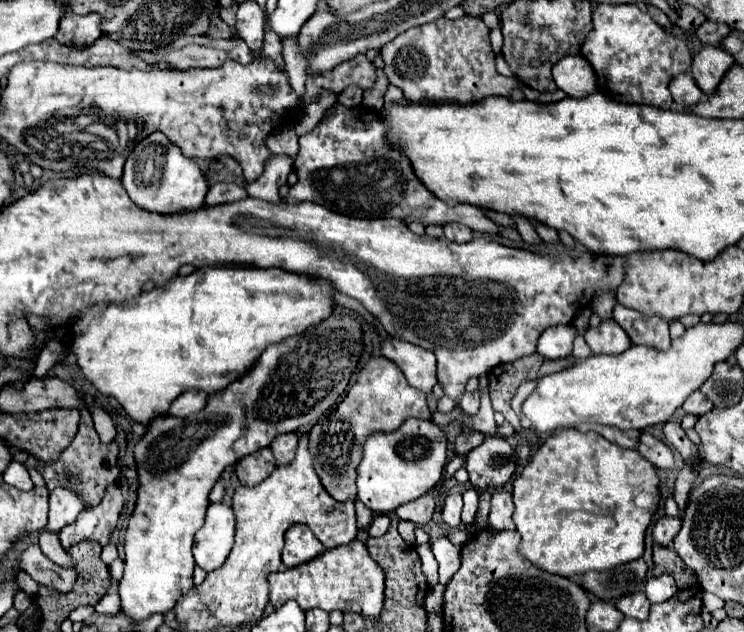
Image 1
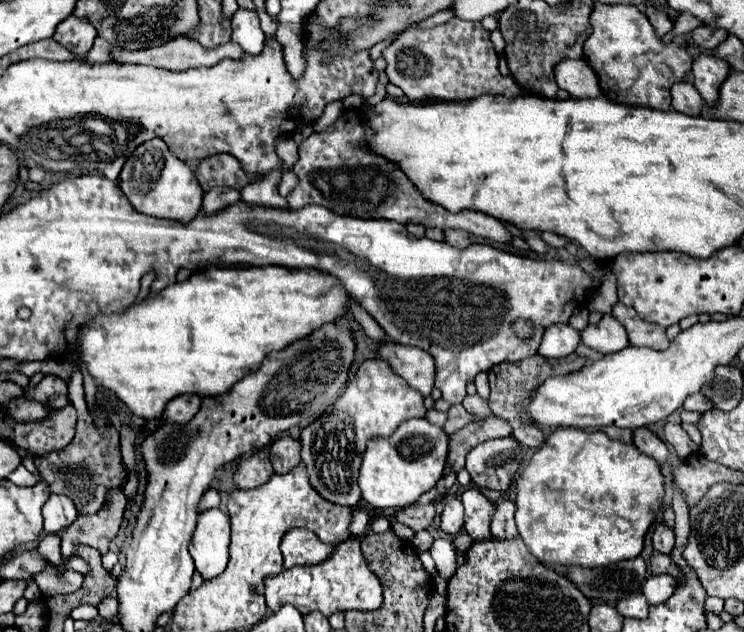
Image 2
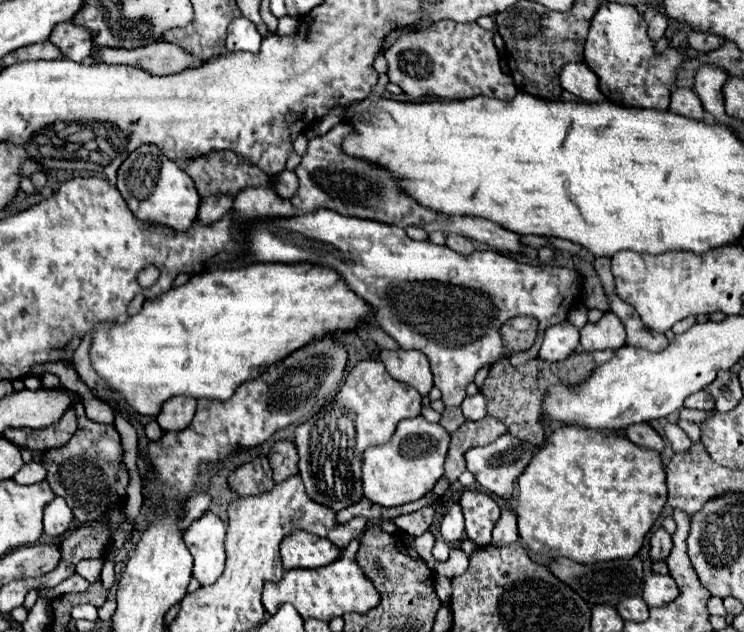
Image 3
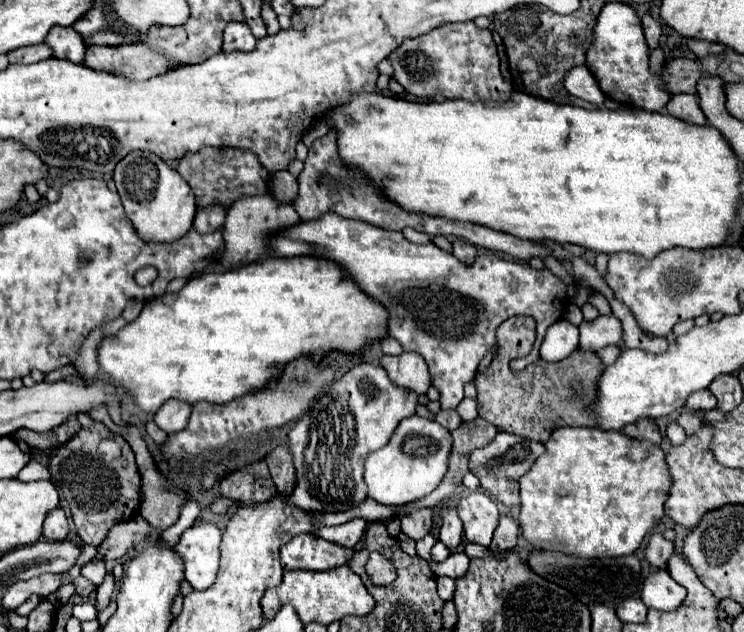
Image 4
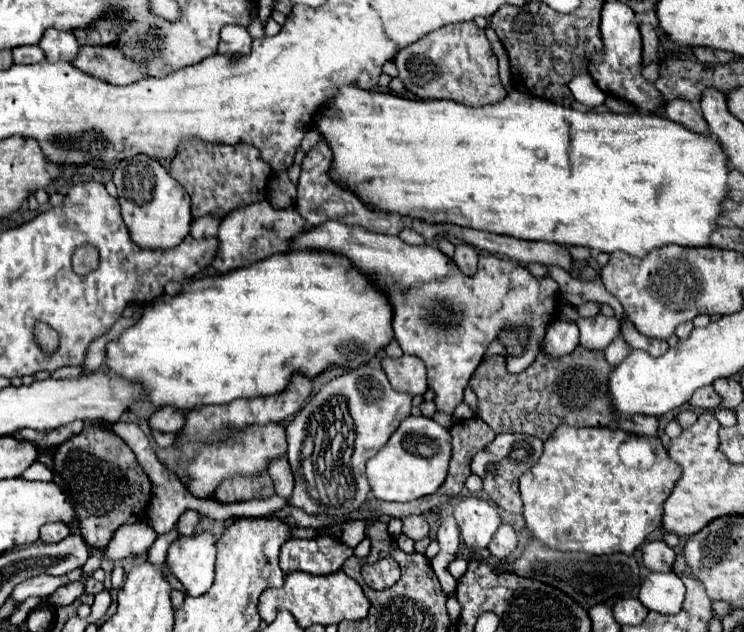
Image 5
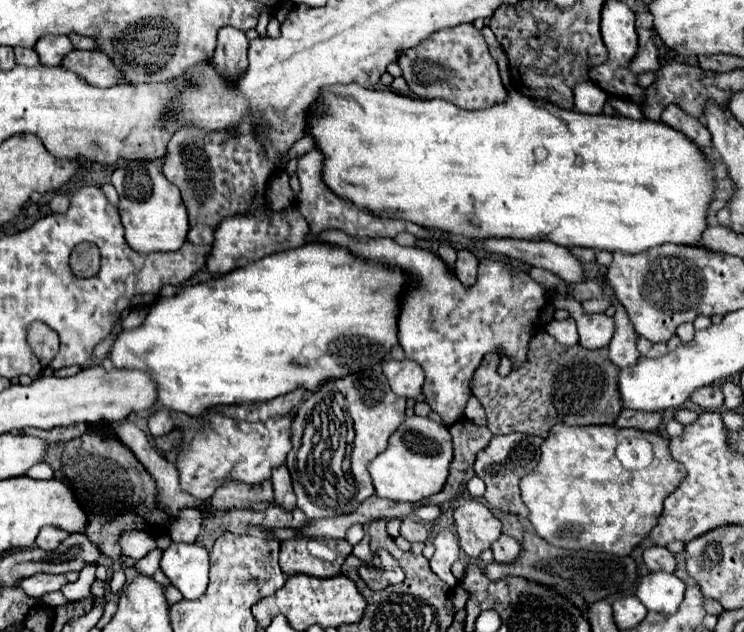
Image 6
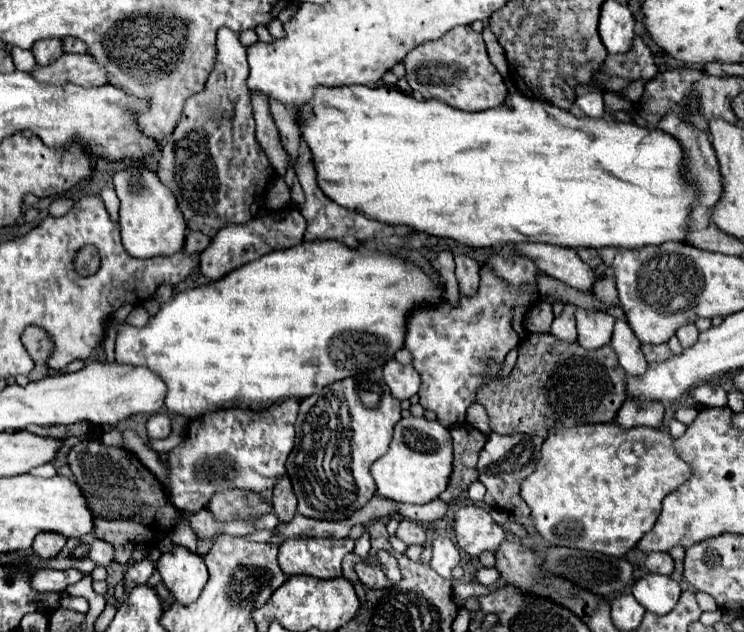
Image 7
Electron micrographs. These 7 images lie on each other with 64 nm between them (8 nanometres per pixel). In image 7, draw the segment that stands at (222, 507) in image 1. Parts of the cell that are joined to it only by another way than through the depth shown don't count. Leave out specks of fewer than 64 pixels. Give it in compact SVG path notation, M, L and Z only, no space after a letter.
M174 546L170 552L162 554L156 570L160 572L162 582L172 594L174 602L184 606L192 604L200 596L208 580L204 558L182 546Z

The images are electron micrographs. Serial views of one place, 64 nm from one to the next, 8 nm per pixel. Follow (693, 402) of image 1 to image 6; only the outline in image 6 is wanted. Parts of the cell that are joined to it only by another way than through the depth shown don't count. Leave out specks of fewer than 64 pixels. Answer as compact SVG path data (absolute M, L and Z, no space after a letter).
M710 384L710 386L702 386L698 388L690 400L700 406L702 410L720 410L724 406L724 394L718 388L718 384Z

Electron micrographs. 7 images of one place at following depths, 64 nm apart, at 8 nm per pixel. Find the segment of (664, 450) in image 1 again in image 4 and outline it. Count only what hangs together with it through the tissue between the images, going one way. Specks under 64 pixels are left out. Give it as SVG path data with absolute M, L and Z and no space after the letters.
M640 418L640 420L632 422L632 424L626 424L626 426L622 428L622 432L624 432L626 436L634 438L634 440L648 440L648 442L652 442L652 444L660 444L660 442L662 442L662 436L660 436L660 432L658 432L658 426L656 426L656 422L650 420L650 418Z

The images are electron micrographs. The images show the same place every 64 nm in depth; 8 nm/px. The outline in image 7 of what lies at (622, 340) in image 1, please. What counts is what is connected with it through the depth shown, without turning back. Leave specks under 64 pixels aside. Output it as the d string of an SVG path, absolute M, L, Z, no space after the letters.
M576 310L576 324L578 324L578 344L586 350L598 350L612 338L614 318L606 312L596 310Z

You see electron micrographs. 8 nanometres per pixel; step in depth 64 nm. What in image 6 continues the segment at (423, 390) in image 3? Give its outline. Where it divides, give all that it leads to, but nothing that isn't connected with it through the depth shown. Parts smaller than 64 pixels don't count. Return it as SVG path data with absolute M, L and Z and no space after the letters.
M384 360L382 372L396 396L416 398L422 392L424 372L414 360Z

